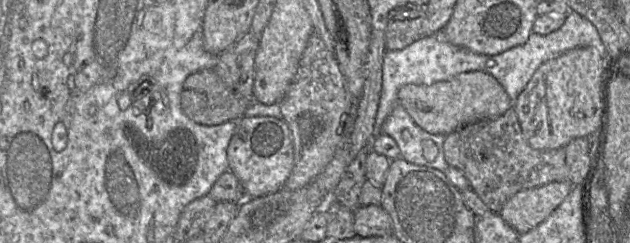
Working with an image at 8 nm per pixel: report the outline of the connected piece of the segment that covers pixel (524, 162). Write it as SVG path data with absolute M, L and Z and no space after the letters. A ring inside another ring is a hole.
M513 108L503 115L465 125L445 136L443 151L449 166L459 169L488 209L499 213L515 193L555 181L568 181L565 148L536 150L525 140Z

